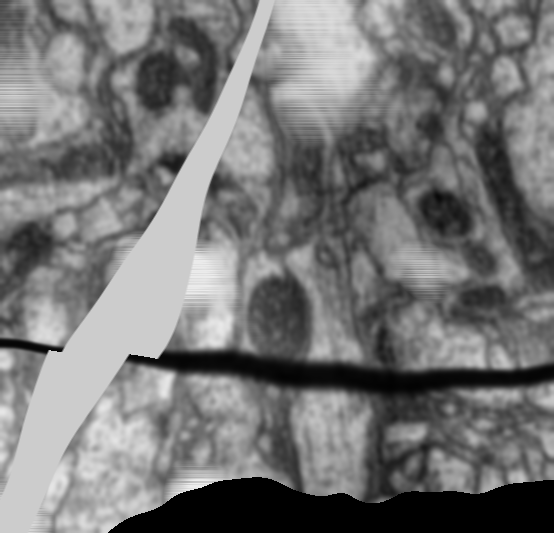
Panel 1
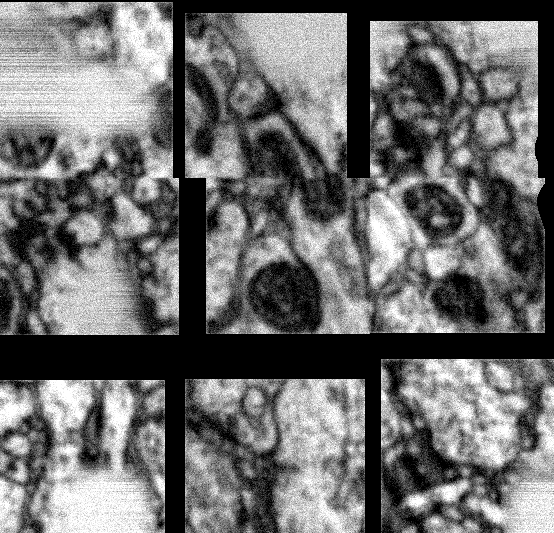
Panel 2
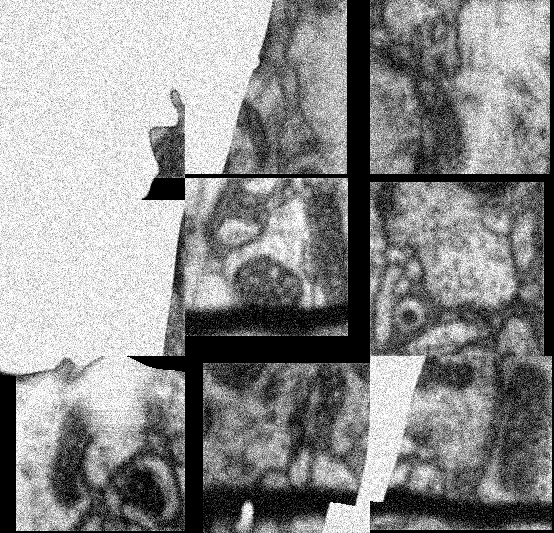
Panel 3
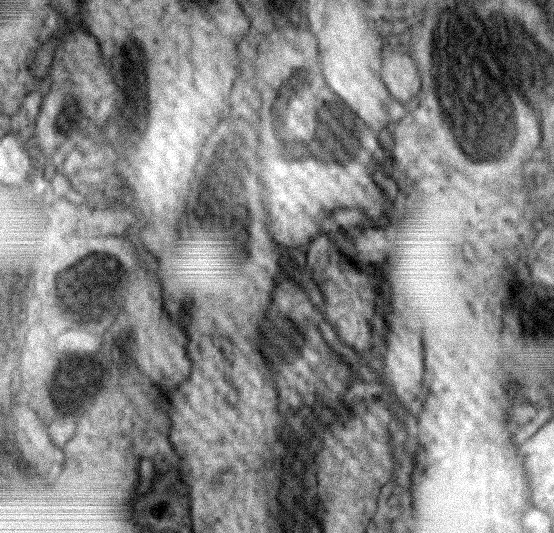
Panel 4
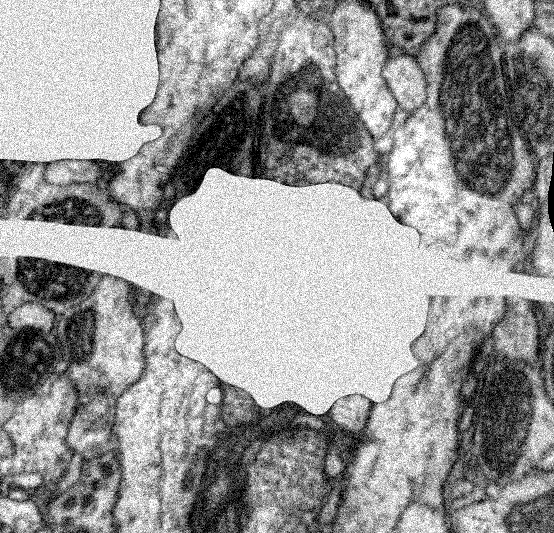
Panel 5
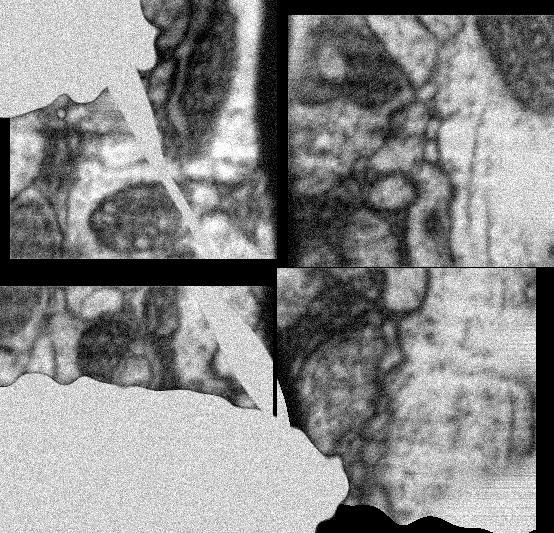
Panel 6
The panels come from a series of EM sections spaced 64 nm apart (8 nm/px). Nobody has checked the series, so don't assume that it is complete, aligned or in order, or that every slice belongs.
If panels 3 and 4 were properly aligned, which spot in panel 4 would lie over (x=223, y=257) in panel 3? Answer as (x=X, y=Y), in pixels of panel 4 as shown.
(x=135, y=246)

